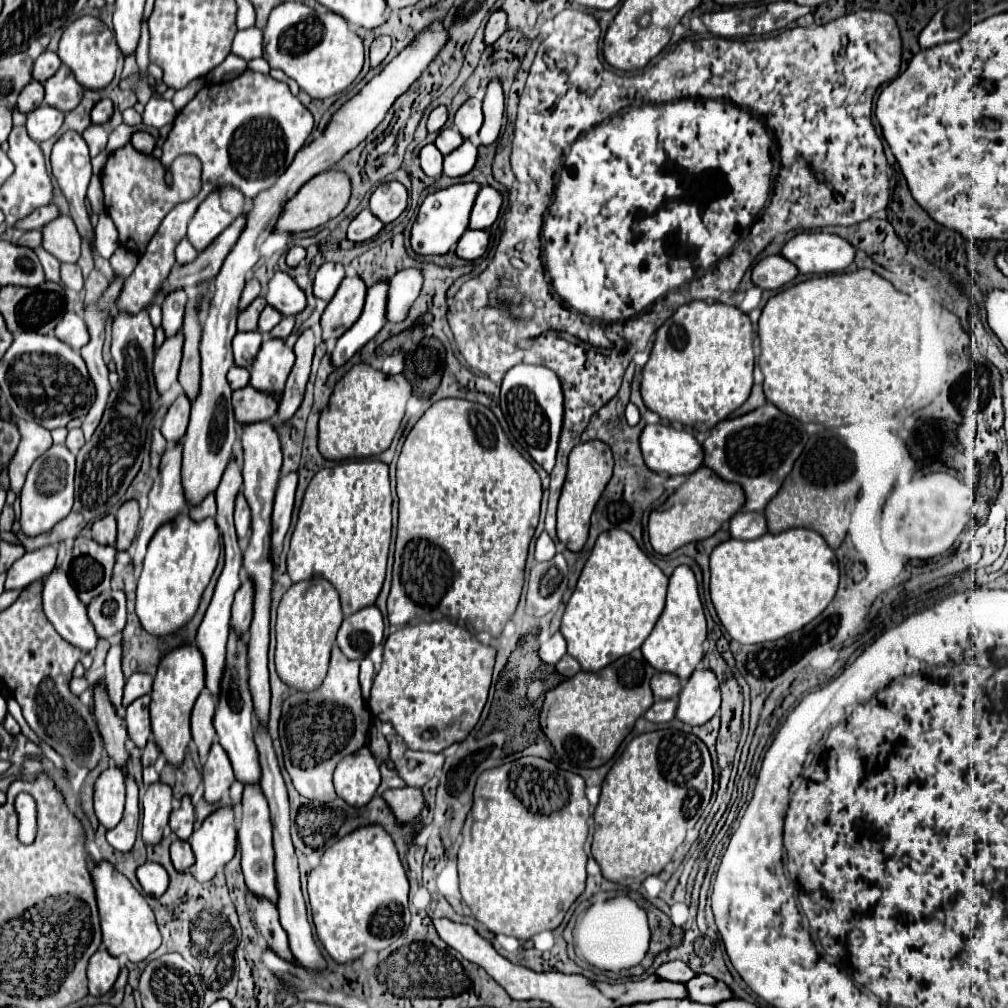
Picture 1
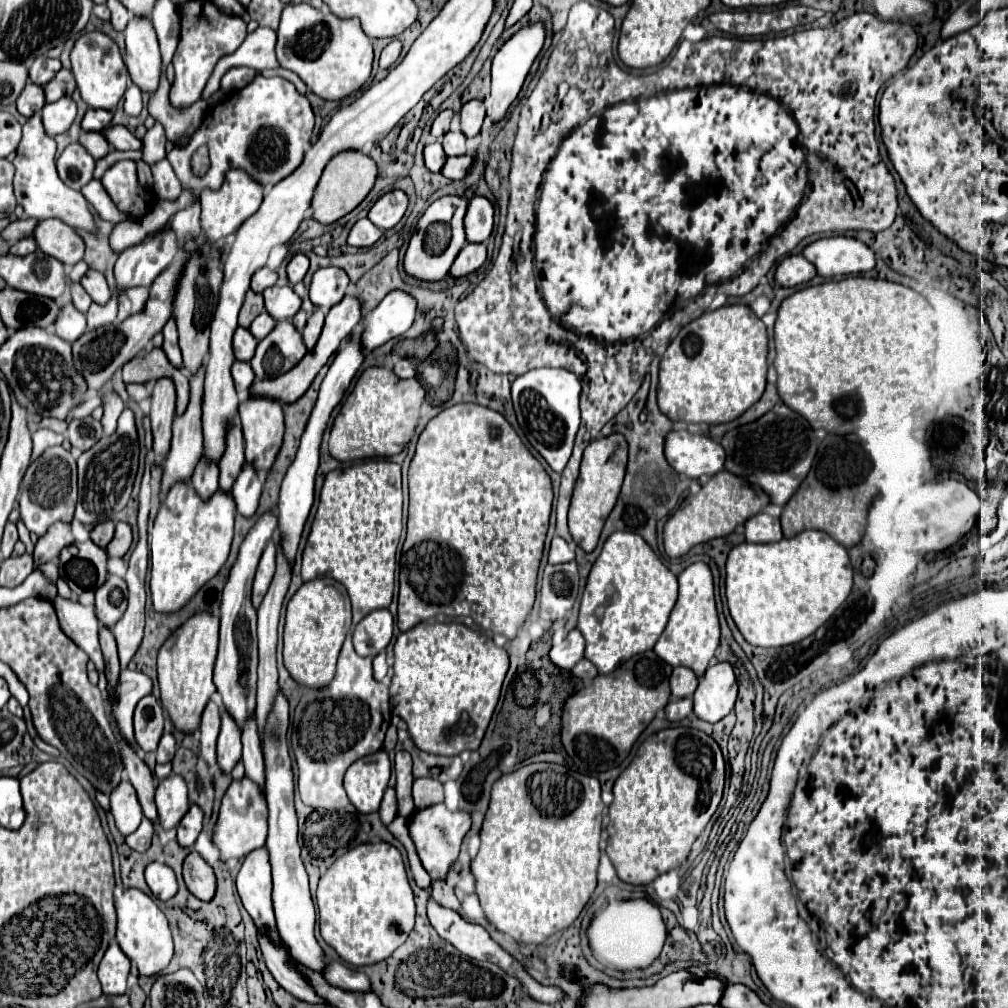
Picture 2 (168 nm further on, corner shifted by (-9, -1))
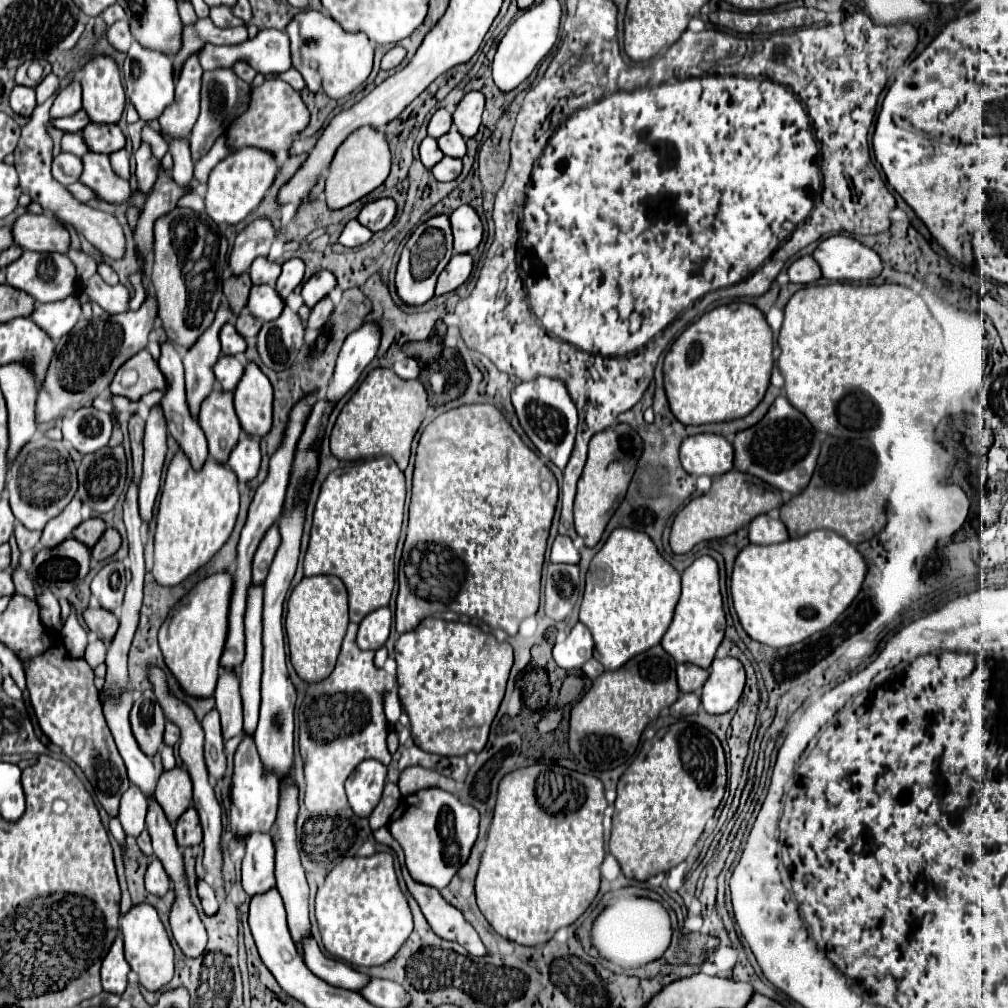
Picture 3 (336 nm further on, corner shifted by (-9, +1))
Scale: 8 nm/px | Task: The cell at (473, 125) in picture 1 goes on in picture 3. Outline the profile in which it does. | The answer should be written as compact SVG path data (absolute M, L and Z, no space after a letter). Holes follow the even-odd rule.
M480 91L466 93L458 103L456 111L452 113L452 119L464 139L470 139L478 133L482 111L484 111L484 95Z

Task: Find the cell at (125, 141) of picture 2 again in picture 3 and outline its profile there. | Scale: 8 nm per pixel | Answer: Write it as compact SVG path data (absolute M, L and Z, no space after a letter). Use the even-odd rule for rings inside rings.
M90 123L90 125L86 125L86 129L82 129L82 139L84 139L88 151L106 153L106 155L110 155L114 151L120 151L126 143L118 125Z

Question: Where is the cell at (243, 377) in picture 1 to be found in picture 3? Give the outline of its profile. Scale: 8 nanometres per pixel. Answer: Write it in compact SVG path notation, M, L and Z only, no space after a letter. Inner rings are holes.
M245 353L222 355L220 361L214 363L214 377L224 391L232 391L238 385L238 379L242 377L246 363Z

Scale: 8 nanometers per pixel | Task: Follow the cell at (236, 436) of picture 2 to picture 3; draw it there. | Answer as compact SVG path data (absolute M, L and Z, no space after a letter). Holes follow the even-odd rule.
M214 389L210 397L202 401L198 421L206 435L210 457L214 461L226 463L230 451L242 435L242 427L232 405L232 393Z

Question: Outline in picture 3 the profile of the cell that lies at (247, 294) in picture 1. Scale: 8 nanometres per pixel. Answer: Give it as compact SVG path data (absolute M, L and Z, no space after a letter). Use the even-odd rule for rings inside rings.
M258 257L250 267L250 277L254 285L262 285L262 283L274 285L278 275L280 275L280 265L268 261L266 257Z

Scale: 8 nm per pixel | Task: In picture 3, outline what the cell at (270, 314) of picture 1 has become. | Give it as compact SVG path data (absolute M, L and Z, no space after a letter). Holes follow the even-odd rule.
M246 309L236 317L234 321L234 327L238 329L238 333L244 337L244 339L250 339L250 337L256 337L258 331L260 331L260 321L256 321Z

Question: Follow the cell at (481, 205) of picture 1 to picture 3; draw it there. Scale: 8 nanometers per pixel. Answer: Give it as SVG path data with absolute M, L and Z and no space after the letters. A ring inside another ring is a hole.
M462 205L450 215L450 227L456 253L470 253L480 245L482 221L470 205Z

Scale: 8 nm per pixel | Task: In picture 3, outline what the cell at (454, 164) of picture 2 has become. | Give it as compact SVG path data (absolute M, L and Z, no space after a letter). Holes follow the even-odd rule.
M444 157L442 161L438 161L432 169L432 175L438 179L438 181L452 181L460 175L462 171L462 161L460 159L454 159L454 157Z

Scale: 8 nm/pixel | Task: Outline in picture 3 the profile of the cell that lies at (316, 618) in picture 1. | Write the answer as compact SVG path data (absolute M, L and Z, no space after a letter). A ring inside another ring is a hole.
M314 575L304 577L292 591L288 599L286 613L286 637L290 647L290 661L300 679L324 681L340 653L342 639L348 627L348 595L344 583L334 575Z

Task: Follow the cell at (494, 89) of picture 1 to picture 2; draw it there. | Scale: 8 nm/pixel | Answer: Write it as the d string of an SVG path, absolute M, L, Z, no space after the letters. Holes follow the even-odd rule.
M534 23L534 25L522 27L516 35L512 35L500 47L496 57L492 59L492 95L490 95L490 115L488 115L490 125L494 125L494 123L498 123L506 117L506 111L512 105L512 101L518 97L518 93L522 89L522 83L524 83L524 79L530 71L530 65L534 63L542 45L544 45L544 25Z

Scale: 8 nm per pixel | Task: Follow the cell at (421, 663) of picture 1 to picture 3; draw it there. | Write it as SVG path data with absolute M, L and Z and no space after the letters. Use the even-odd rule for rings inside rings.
M426 617L414 631L398 637L396 663L398 695L410 717L414 743L436 755L466 755L468 751L480 753L488 741L490 725L506 691L506 681L512 667L512 645L508 641L496 641L494 635L484 633L476 625Z

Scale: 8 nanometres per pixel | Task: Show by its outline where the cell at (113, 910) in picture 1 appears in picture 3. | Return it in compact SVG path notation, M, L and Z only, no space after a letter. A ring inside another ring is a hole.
M152 905L132 907L124 917L120 917L120 929L124 937L126 961L132 971L138 973L140 985L148 991L160 991L174 977L174 949L156 909Z

